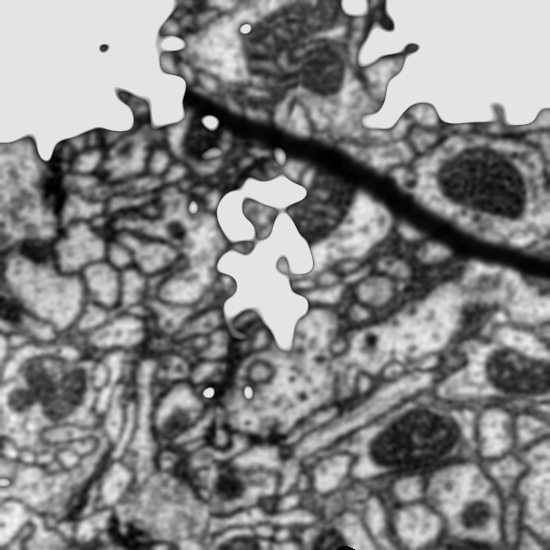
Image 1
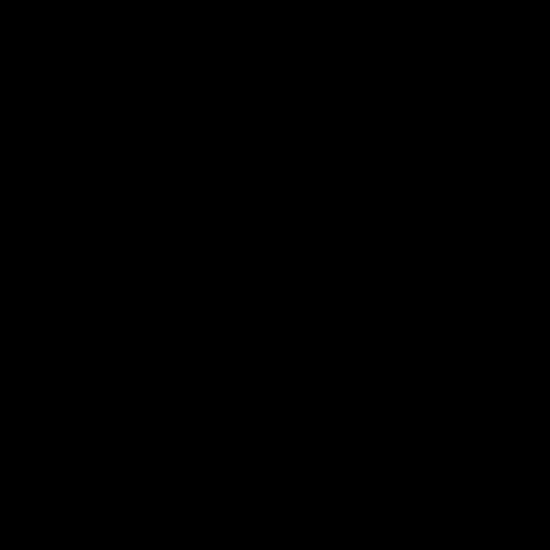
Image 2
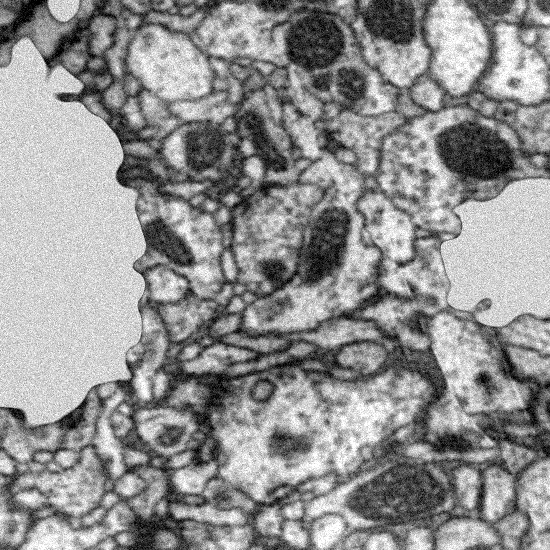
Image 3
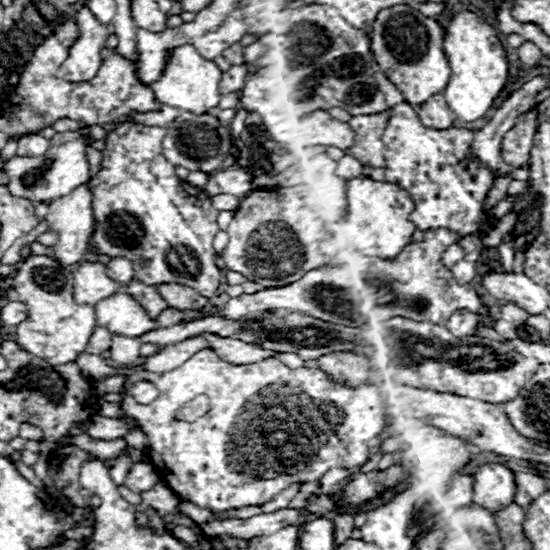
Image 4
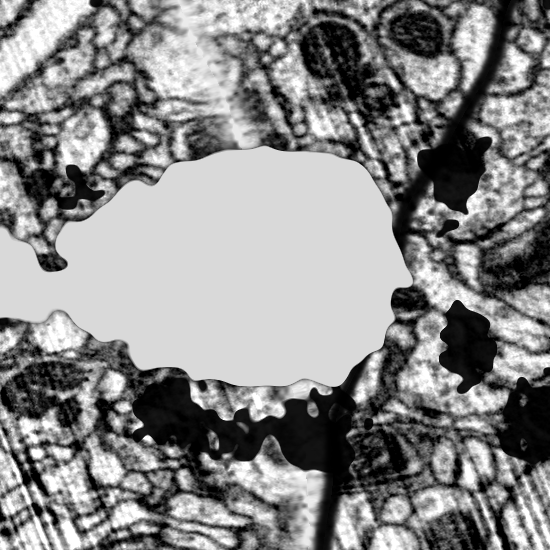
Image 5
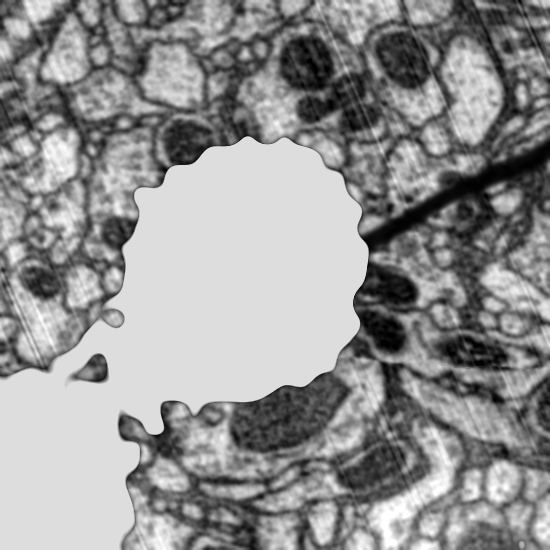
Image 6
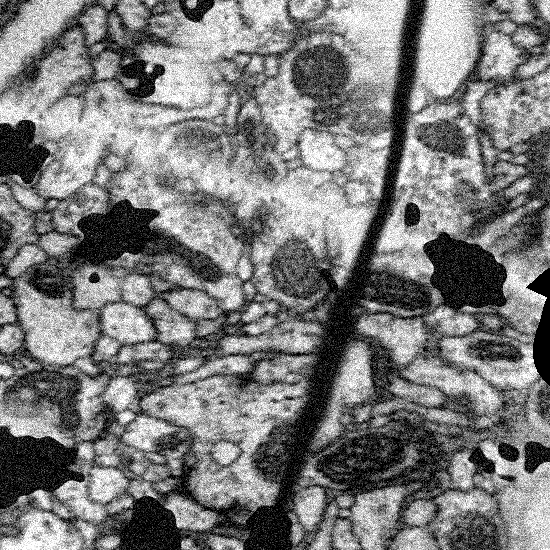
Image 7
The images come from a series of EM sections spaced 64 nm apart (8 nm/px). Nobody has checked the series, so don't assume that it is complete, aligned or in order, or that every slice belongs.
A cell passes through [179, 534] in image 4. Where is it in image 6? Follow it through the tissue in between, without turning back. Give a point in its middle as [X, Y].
[188, 509]

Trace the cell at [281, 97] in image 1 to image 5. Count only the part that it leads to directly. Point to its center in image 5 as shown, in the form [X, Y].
[335, 59]

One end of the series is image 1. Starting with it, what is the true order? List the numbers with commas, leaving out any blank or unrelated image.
1, 3, 5, 7, 6, 4

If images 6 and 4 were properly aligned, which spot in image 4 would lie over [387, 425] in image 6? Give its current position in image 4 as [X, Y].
[387, 446]

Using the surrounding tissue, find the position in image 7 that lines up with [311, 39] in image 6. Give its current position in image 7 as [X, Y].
[323, 48]

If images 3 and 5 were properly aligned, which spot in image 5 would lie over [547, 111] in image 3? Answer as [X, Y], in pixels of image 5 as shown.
[534, 110]

